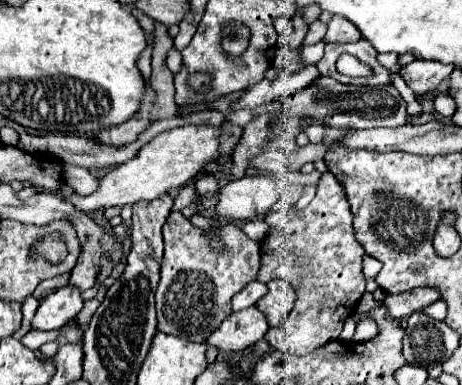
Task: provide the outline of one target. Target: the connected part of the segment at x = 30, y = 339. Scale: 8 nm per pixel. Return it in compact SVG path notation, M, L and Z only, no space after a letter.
M60 329L52 331L35 331L30 330L25 336L22 337L21 342L24 346L31 350L37 350L45 343L56 341Z

